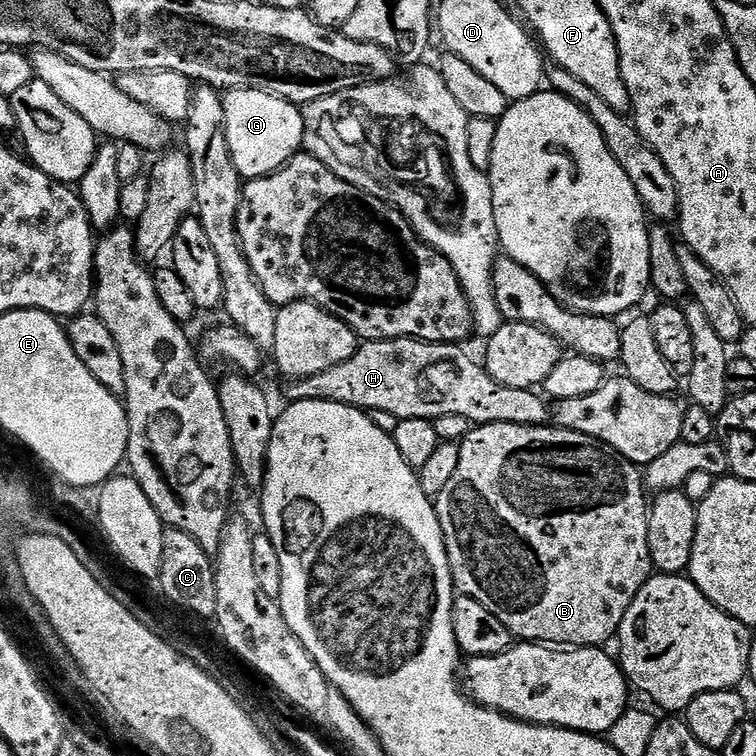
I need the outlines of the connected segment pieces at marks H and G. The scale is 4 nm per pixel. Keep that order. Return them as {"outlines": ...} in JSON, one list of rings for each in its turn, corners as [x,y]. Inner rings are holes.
{"outlines":[[[[369,340],[357,347],[355,354],[346,358],[322,374],[310,374],[301,380],[285,383],[285,401],[321,400],[349,404],[352,408],[362,408],[394,414],[399,420],[422,418],[434,421],[442,415],[461,415],[473,425],[481,424],[525,424],[544,426],[550,420],[550,404],[539,391],[530,388],[502,386],[490,378],[490,374],[479,363],[476,364],[463,352],[460,344],[428,344],[424,340]]],[[[234,88],[225,91],[223,98],[226,110],[226,122],[224,123],[226,142],[230,142],[230,154],[234,158],[234,166],[245,181],[276,172],[304,148],[304,114],[297,105],[269,92],[249,88]]]]}

